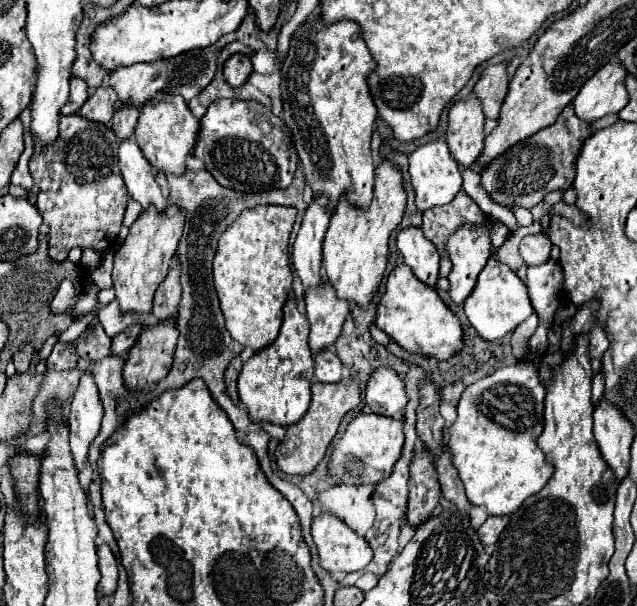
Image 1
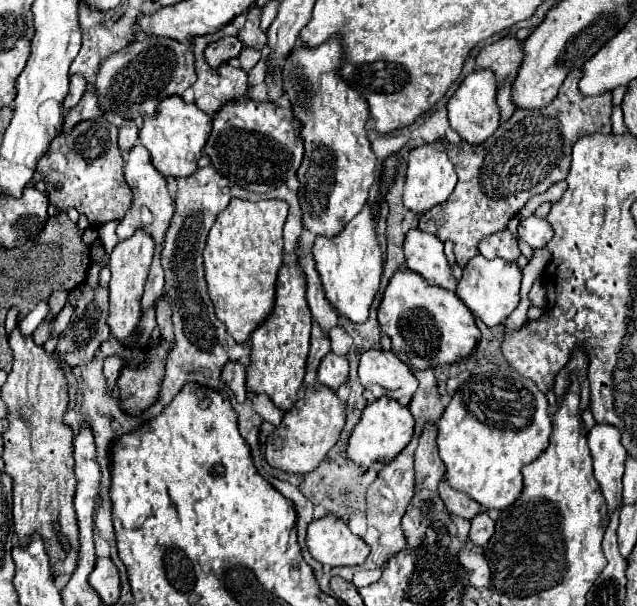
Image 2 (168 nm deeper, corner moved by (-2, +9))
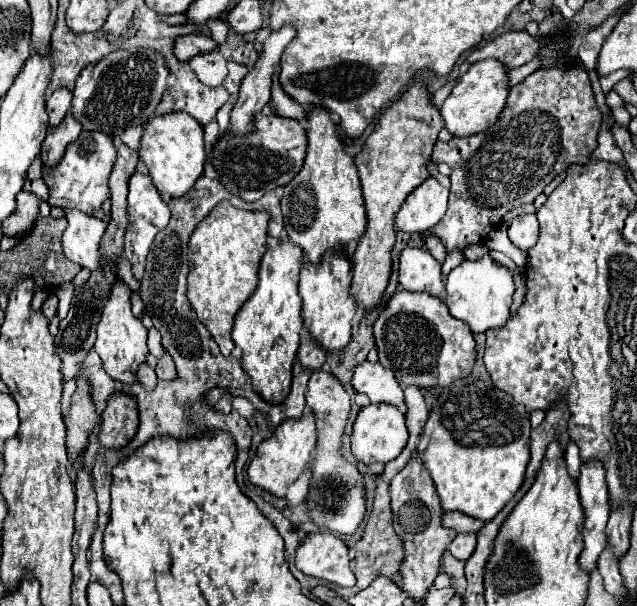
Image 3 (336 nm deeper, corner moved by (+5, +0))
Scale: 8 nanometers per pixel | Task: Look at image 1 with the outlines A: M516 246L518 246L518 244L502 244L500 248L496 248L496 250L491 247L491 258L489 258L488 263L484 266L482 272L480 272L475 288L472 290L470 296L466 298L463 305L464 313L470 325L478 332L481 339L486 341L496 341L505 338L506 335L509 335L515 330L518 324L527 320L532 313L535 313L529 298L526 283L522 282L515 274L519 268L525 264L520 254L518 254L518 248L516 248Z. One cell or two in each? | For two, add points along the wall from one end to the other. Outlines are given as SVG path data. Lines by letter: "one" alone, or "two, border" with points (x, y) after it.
A: two, border (491, 258), (505, 263), (515, 272)

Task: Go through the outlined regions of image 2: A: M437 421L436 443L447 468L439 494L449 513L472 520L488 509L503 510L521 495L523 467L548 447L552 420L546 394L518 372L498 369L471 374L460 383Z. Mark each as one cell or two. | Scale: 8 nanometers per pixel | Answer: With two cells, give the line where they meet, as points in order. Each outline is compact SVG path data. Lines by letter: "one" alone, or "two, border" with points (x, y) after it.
A: two, border (446, 479), (453, 488), (465, 492), (484, 510)

